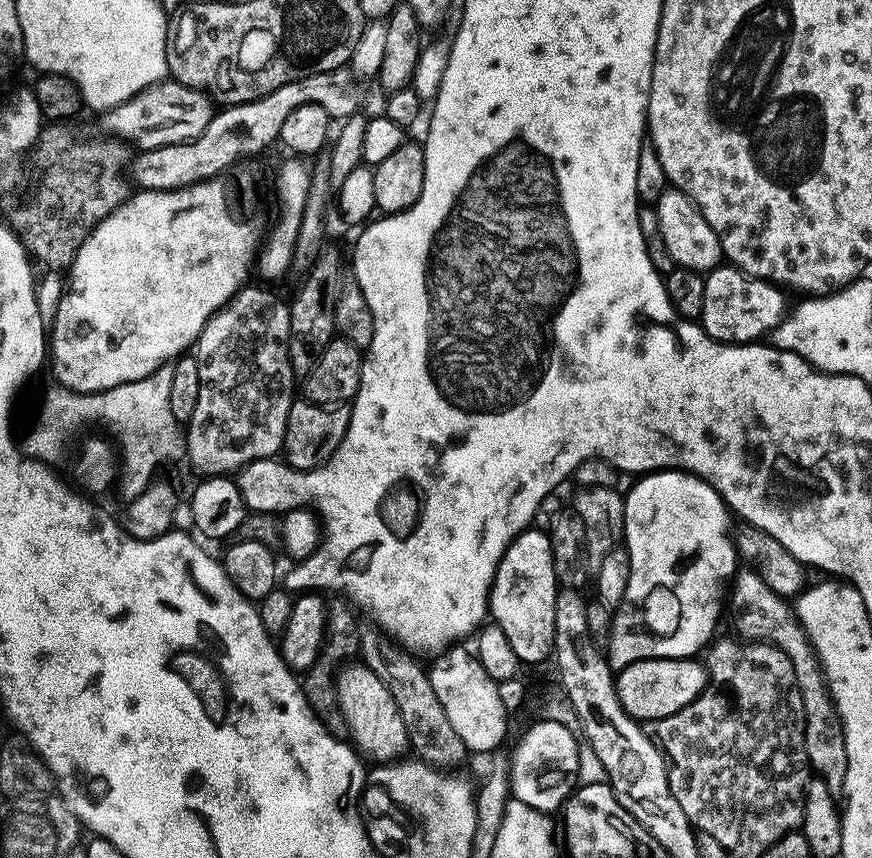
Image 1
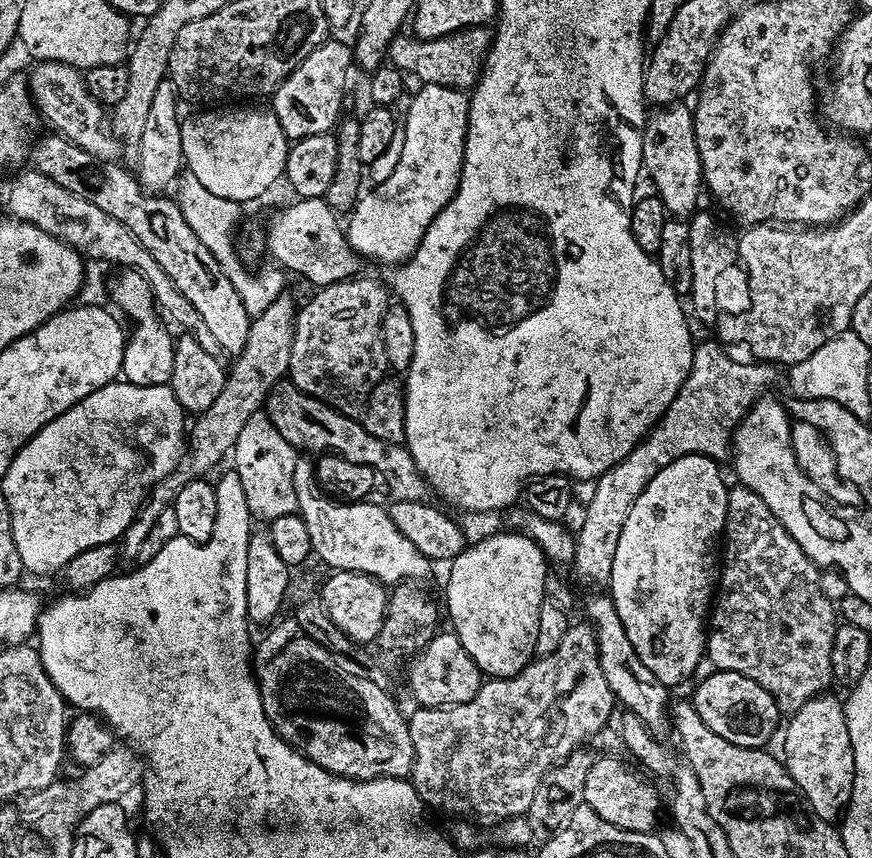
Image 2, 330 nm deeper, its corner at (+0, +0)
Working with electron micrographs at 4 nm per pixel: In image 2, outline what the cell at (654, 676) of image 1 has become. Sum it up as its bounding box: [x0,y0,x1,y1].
[690,674,782,748]

